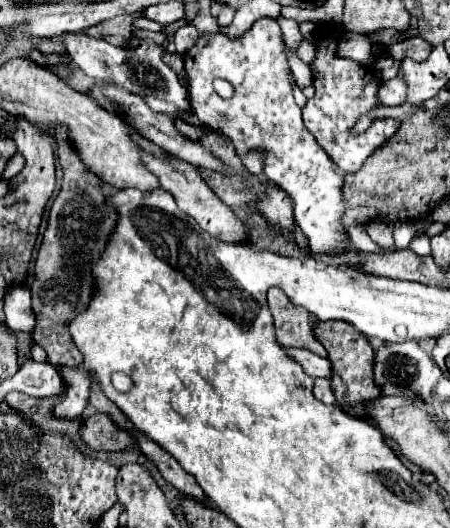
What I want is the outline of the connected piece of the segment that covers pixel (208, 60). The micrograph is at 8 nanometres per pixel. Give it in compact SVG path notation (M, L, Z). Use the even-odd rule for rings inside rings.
M269 17L257 19L239 39L229 39L223 33L199 37L185 53L185 73L191 107L199 121L229 139L239 157L261 151L267 179L293 197L295 219L309 241L309 255L343 255L351 247L343 225L345 175L335 171L325 149L309 135L301 121L301 107L293 99L283 33L277 21ZM217 77L233 85L235 93L231 99L221 99L215 93L213 81Z

